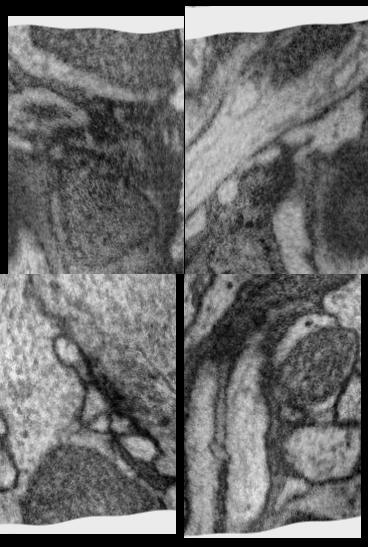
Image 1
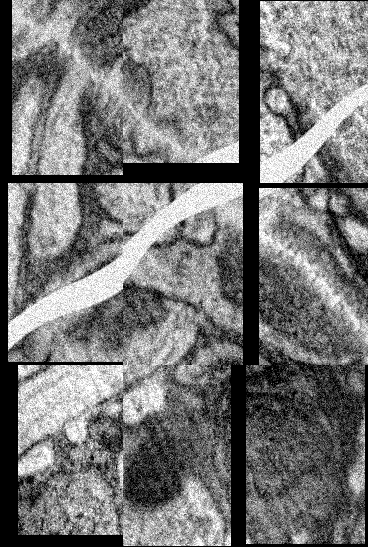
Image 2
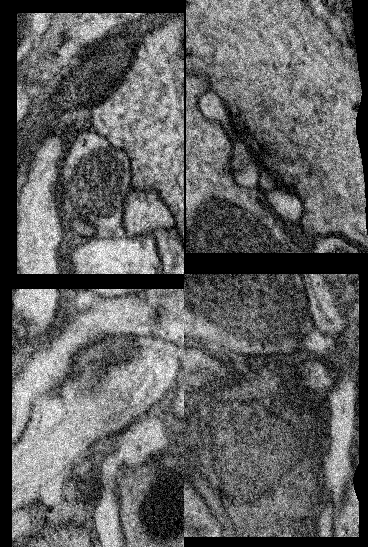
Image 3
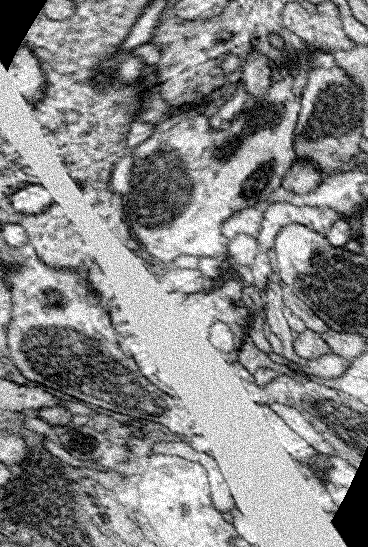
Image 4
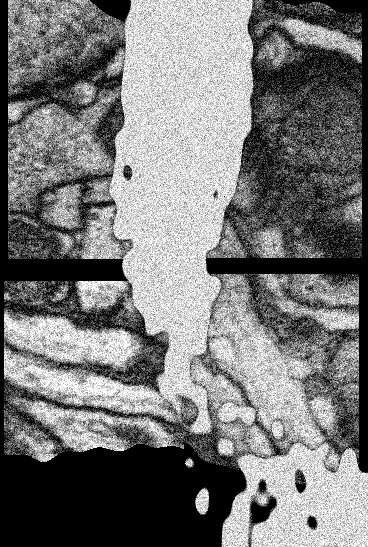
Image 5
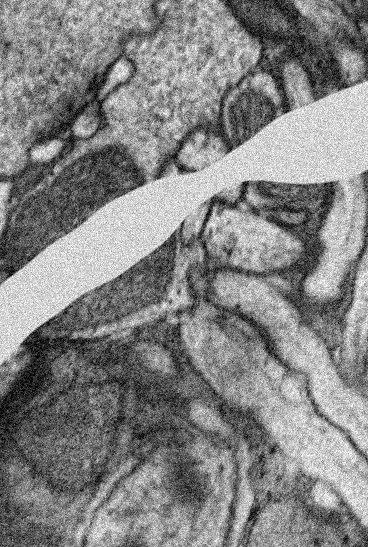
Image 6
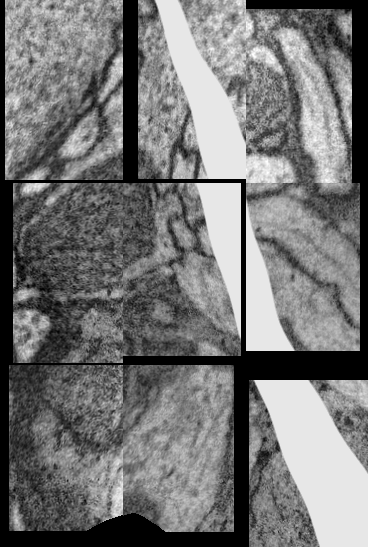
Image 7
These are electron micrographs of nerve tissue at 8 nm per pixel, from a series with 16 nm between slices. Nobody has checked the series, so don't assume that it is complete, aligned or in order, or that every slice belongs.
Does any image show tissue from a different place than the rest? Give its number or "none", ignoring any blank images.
4

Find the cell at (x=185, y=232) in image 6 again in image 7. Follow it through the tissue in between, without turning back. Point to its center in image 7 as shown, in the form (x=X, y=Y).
(x=184, y=167)

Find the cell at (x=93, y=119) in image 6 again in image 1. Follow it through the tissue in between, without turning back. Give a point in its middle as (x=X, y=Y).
(x=100, y=425)

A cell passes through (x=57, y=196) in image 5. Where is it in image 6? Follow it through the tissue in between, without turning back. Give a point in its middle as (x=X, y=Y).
(x=207, y=158)

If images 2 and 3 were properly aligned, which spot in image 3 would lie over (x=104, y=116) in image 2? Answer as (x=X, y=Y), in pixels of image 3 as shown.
(x=76, y=199)

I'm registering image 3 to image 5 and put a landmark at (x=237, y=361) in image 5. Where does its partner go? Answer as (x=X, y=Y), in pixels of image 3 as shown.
(x=44, y=431)

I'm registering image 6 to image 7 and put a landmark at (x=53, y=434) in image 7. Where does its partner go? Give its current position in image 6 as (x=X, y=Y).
(x=28, y=477)

